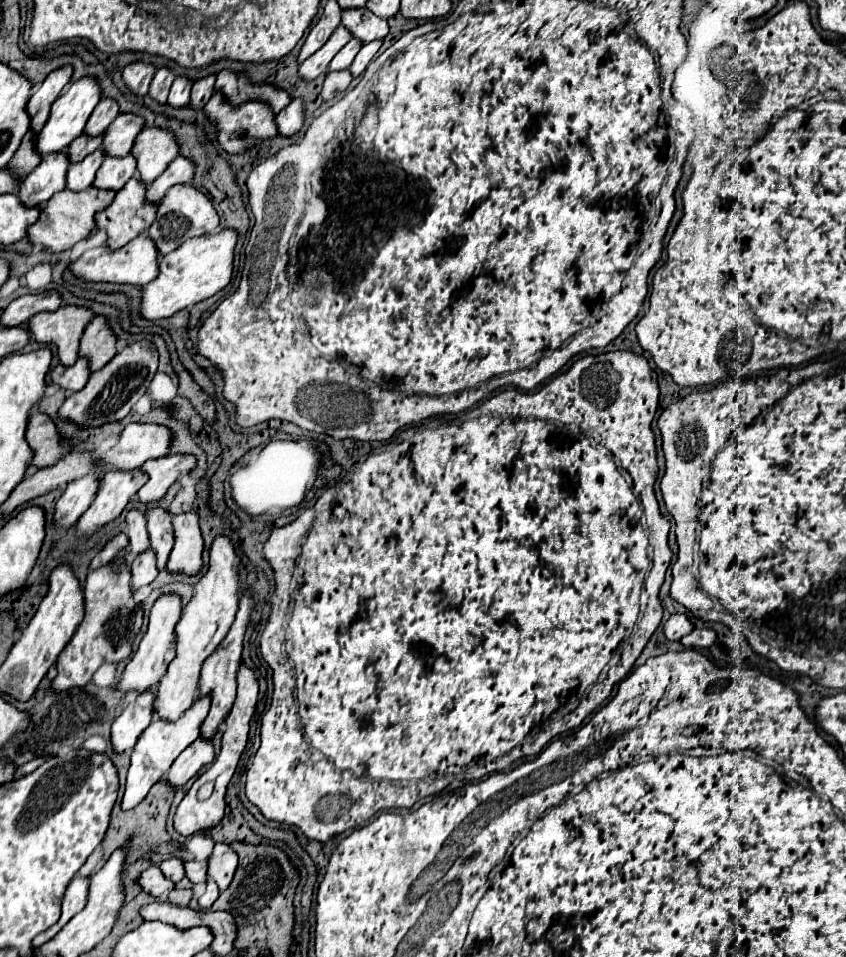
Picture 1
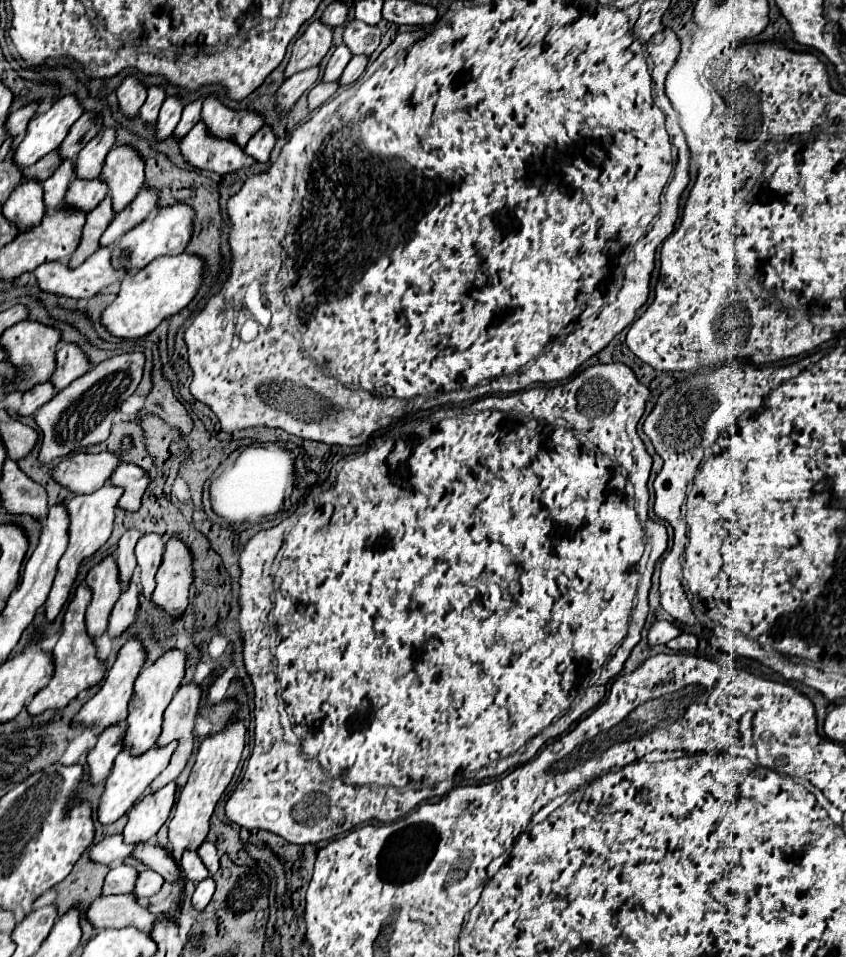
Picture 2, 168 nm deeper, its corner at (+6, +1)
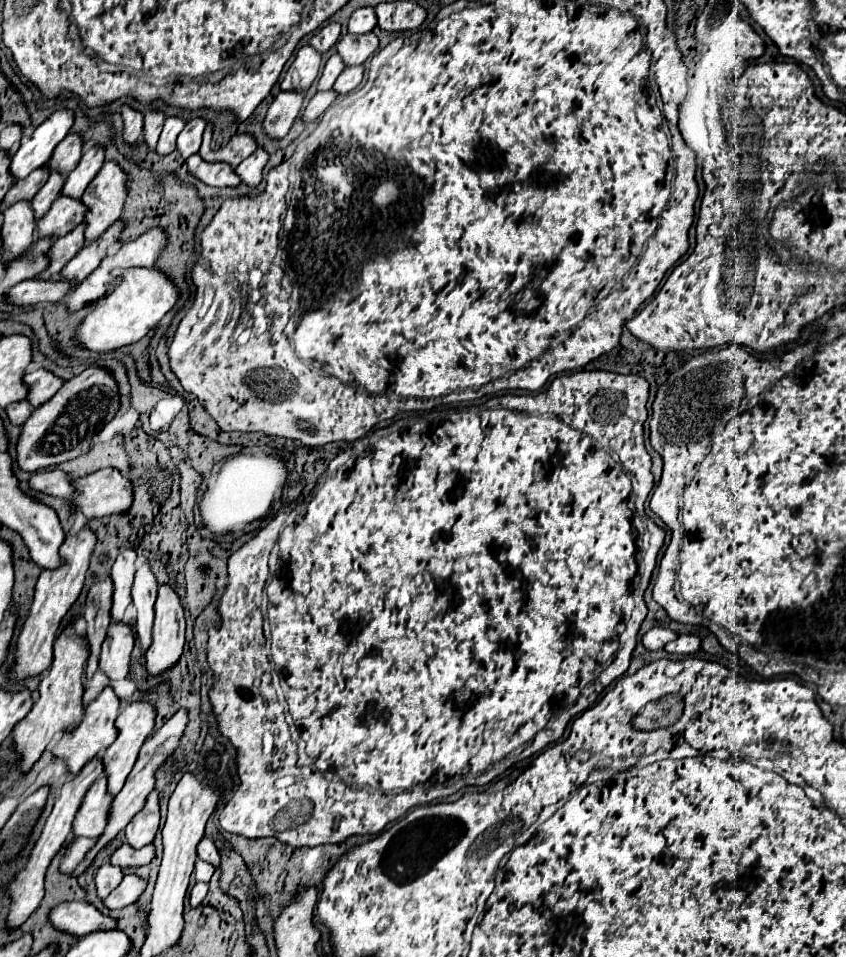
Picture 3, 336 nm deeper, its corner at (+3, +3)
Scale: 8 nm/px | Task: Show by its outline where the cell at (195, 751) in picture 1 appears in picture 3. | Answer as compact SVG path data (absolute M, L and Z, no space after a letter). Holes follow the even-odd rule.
M149 793L143 809L129 821L125 829L125 839L133 849L149 845L159 829L159 795Z

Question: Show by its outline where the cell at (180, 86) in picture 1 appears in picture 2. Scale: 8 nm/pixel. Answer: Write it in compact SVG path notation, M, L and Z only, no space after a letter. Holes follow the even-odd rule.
M170 95L170 97L164 101L164 105L162 105L162 109L160 109L158 125L156 125L156 127L158 127L158 133L156 133L158 139L166 139L168 135L172 135L174 127L176 127L178 121L180 121L182 107L184 107L184 103L182 103L182 99L180 99L178 95Z

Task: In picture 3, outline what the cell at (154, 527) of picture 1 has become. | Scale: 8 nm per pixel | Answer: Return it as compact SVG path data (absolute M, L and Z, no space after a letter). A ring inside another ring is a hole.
M143 561L135 573L135 583L131 589L133 605L137 609L137 623L135 623L135 639L141 643L141 655L149 649L151 643L151 629L153 629L153 605L157 599L157 581L149 569L149 563Z

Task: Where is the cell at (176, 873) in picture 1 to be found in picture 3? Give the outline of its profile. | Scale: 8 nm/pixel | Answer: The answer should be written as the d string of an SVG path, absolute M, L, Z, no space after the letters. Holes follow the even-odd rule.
M125 875L121 885L117 885L117 889L113 889L113 893L109 893L109 897L103 899L103 905L107 909L123 909L125 905L131 905L137 901L137 897L145 891L145 881L137 875Z

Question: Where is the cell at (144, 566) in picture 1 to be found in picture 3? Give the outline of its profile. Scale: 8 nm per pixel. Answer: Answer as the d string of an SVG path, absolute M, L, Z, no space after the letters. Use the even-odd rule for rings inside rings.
M111 623L107 639L103 641L101 657L99 657L99 667L109 681L127 677L133 643L135 643L135 637L127 623Z

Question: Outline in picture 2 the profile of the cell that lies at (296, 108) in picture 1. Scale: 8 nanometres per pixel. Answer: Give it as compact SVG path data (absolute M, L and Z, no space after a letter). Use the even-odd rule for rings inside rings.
M264 125L264 127L260 127L260 129L252 135L250 143L248 143L244 149L246 149L246 153L252 155L256 161L268 161L270 151L274 149L274 145L276 145L276 135L274 135L274 131L272 131L270 125Z

